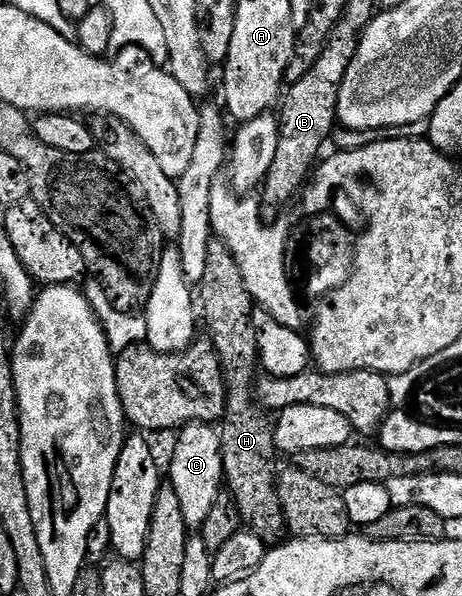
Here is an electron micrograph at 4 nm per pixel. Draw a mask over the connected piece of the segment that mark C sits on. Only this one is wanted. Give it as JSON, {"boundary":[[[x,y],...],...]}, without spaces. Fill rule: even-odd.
{"boundary":[[[192,422],[183,426],[176,436],[178,439],[170,459],[168,483],[177,492],[178,500],[181,502],[182,517],[189,530],[196,531],[208,517],[224,483],[220,434],[211,424]]]}

